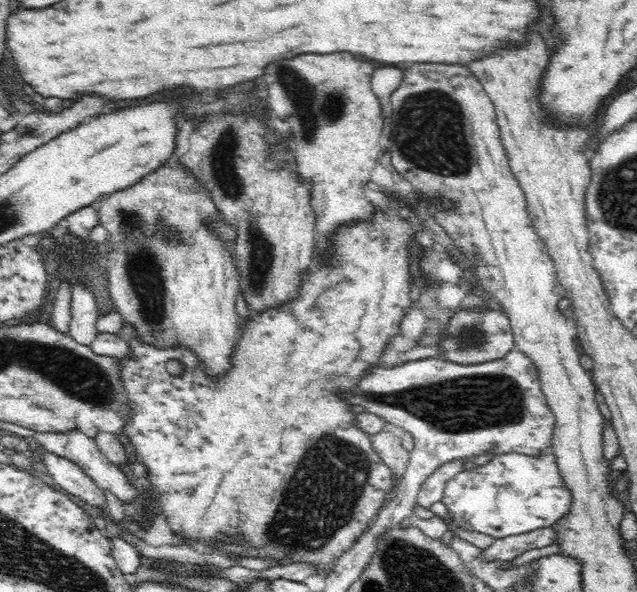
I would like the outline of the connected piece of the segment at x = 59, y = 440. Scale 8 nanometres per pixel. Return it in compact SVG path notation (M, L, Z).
M79 429L71 432L36 432L33 436L41 446L57 456L63 457L79 467L92 479L93 482L101 490L107 490L112 493L117 499L124 503L135 503L135 499L140 498L138 489L131 483L131 479L127 478L126 473L117 465L107 460L107 457L98 449L93 439L83 435Z

